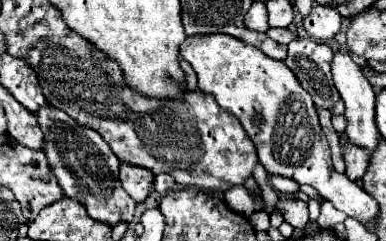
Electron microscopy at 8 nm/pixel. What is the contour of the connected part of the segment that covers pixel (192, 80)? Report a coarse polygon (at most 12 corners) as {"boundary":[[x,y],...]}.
{"boundary":[[179,54],[179,64],[183,70],[189,88],[197,87],[196,73]]}

